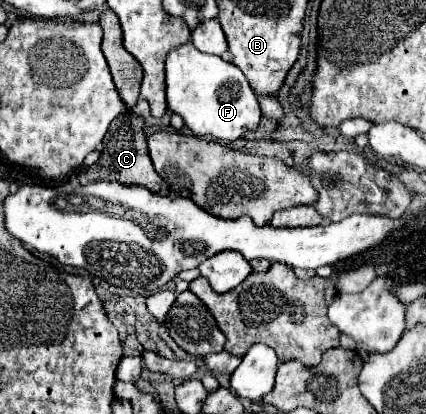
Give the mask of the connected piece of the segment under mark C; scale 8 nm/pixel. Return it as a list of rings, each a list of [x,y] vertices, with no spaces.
[[[130,109],[122,115],[118,115],[112,123],[110,129],[104,137],[104,151],[98,159],[96,165],[86,167],[84,175],[78,177],[82,185],[92,183],[92,181],[120,181],[120,183],[136,183],[136,185],[144,185],[148,187],[152,193],[160,193],[160,195],[168,195],[168,185],[164,183],[164,179],[160,179],[160,175],[154,171],[148,149],[146,149],[146,133],[144,133],[144,119],[130,113]]]

